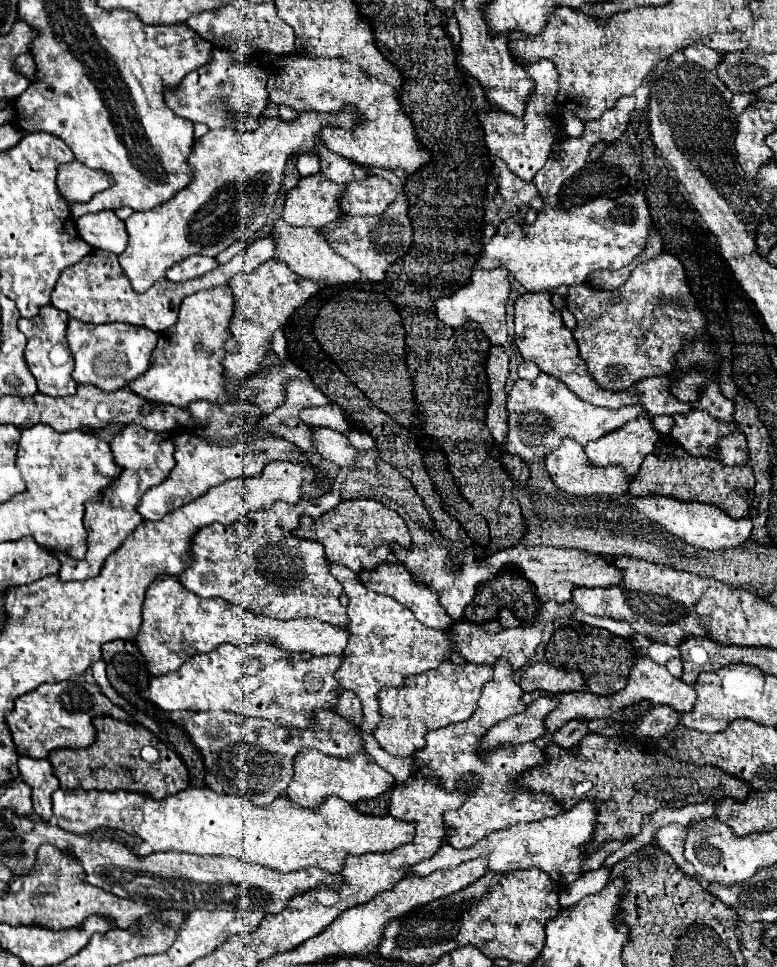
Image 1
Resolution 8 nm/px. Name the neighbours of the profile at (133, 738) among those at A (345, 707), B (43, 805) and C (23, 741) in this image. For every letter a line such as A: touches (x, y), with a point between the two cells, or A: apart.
A: apart
B: touches (54, 772)
C: touches (96, 732)

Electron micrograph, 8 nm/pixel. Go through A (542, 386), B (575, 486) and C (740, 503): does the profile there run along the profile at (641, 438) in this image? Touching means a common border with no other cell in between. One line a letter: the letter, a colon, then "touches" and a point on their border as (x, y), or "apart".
A: touches (614, 430)
B: touches (605, 466)
C: touches (643, 461)

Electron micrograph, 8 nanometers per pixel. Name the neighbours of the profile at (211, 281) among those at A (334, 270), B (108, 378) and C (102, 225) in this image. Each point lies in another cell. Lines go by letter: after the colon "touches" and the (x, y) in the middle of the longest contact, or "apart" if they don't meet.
A: touches (275, 244)
B: touches (114, 322)
C: touches (107, 251)

